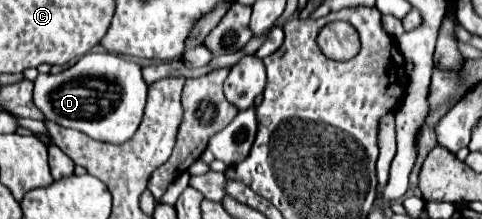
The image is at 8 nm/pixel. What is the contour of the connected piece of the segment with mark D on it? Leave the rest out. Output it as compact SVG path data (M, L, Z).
M86 53L70 69L56 75L52 73L38 75L38 79L34 81L34 105L44 113L46 121L54 121L62 127L82 131L88 137L104 143L124 143L136 133L142 121L146 93L148 93L148 85L142 79L142 67L130 59L124 59L112 53Z

